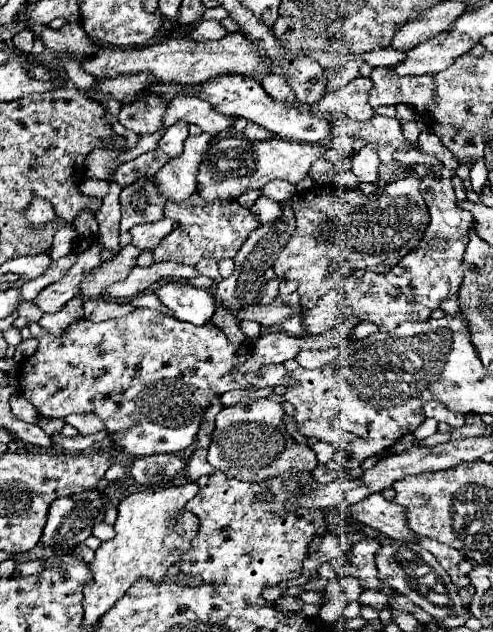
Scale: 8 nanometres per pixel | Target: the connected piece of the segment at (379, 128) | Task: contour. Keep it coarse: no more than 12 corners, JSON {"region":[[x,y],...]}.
{"region":[[399,119],[335,121],[347,133],[377,143],[381,161],[395,151],[415,149],[403,137]]}

